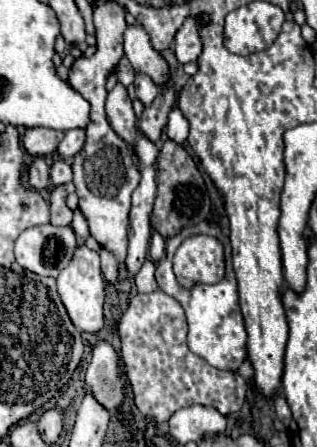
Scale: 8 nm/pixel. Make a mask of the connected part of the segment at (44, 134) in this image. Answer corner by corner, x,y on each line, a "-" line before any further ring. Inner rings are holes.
32,127
32,129
26,129
24,133
24,149
30,155
38,155
38,157
52,155
58,143
62,141
62,137
64,137
62,131
46,129
46,127

